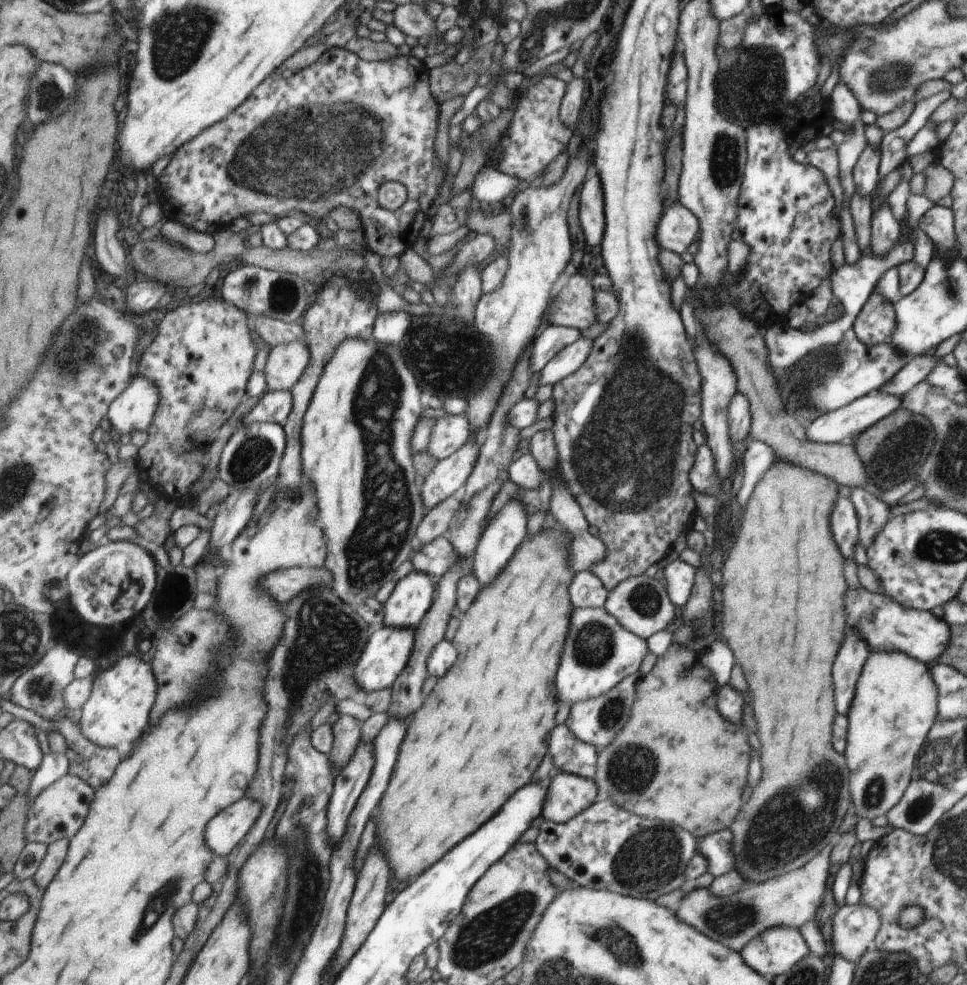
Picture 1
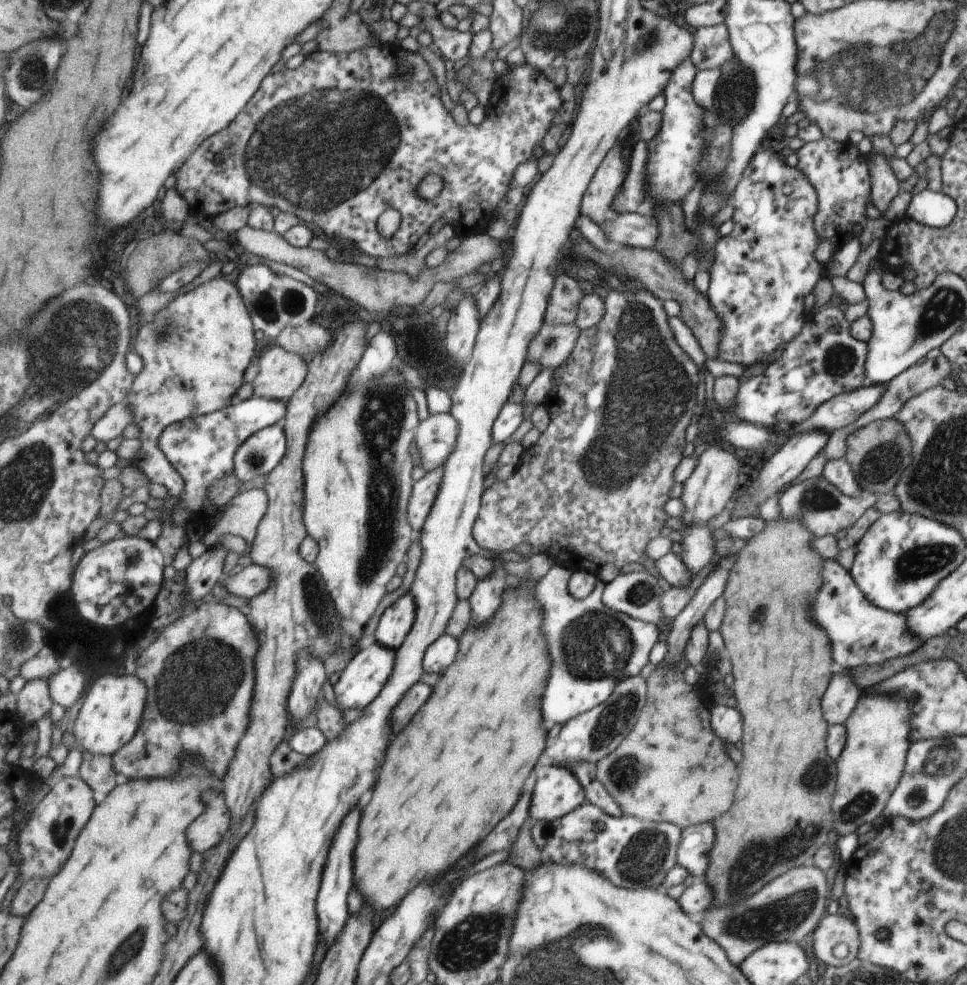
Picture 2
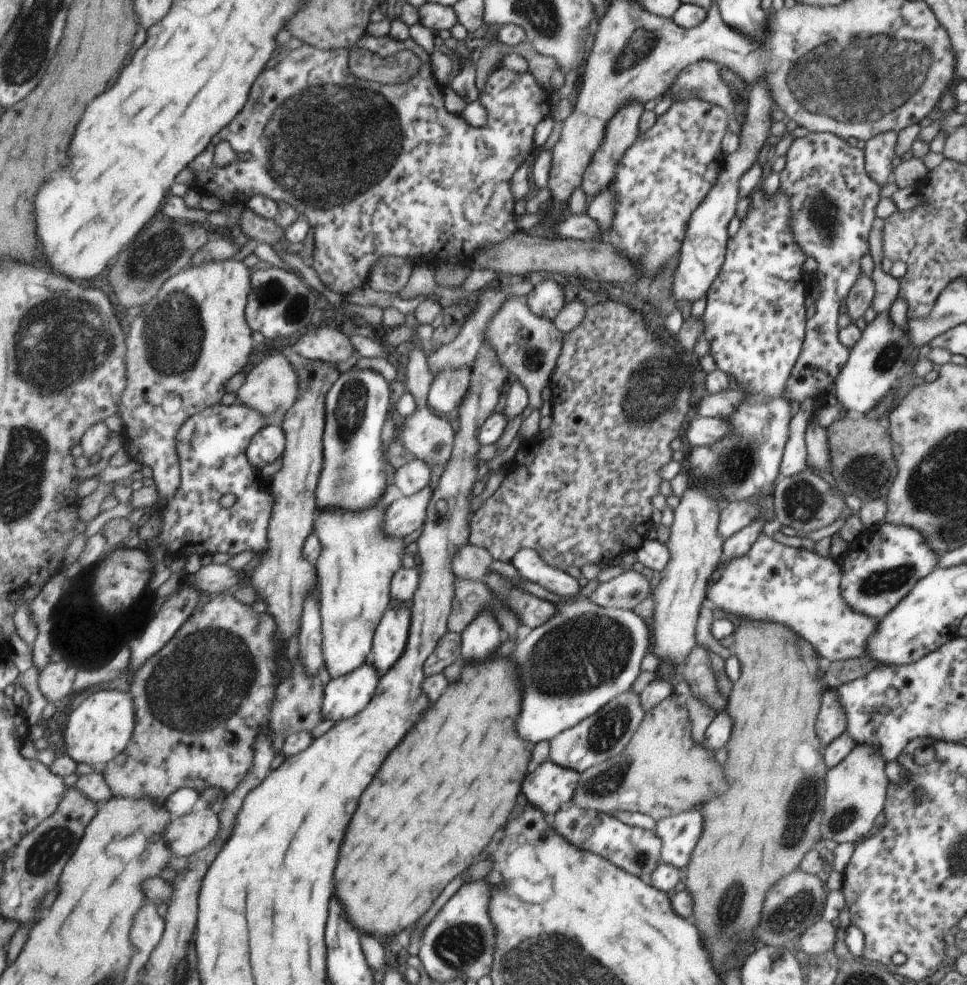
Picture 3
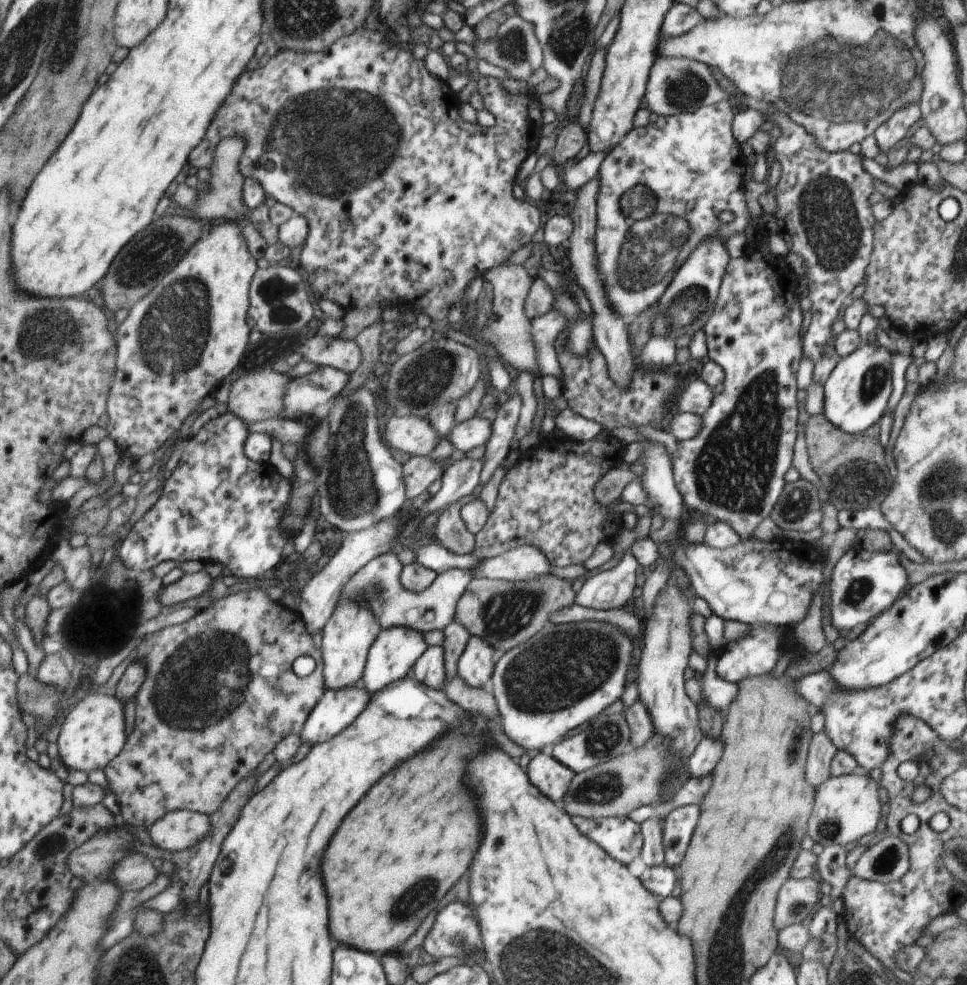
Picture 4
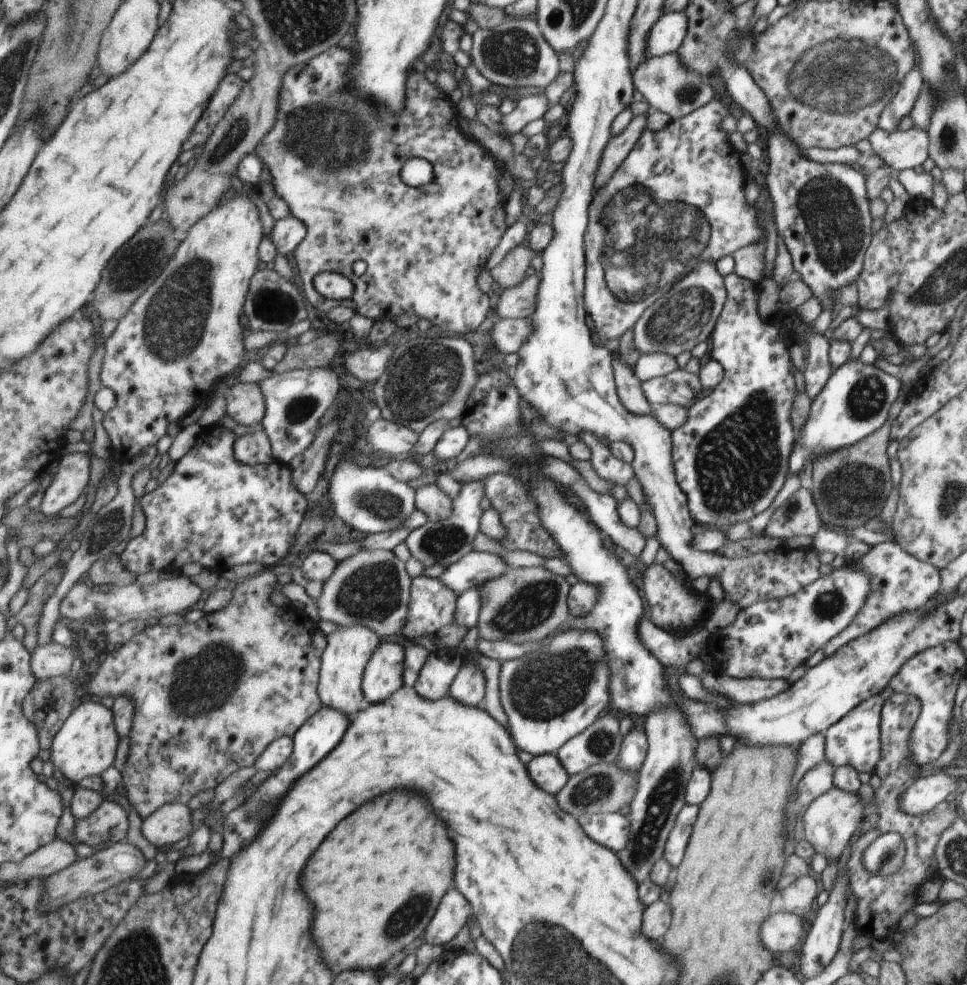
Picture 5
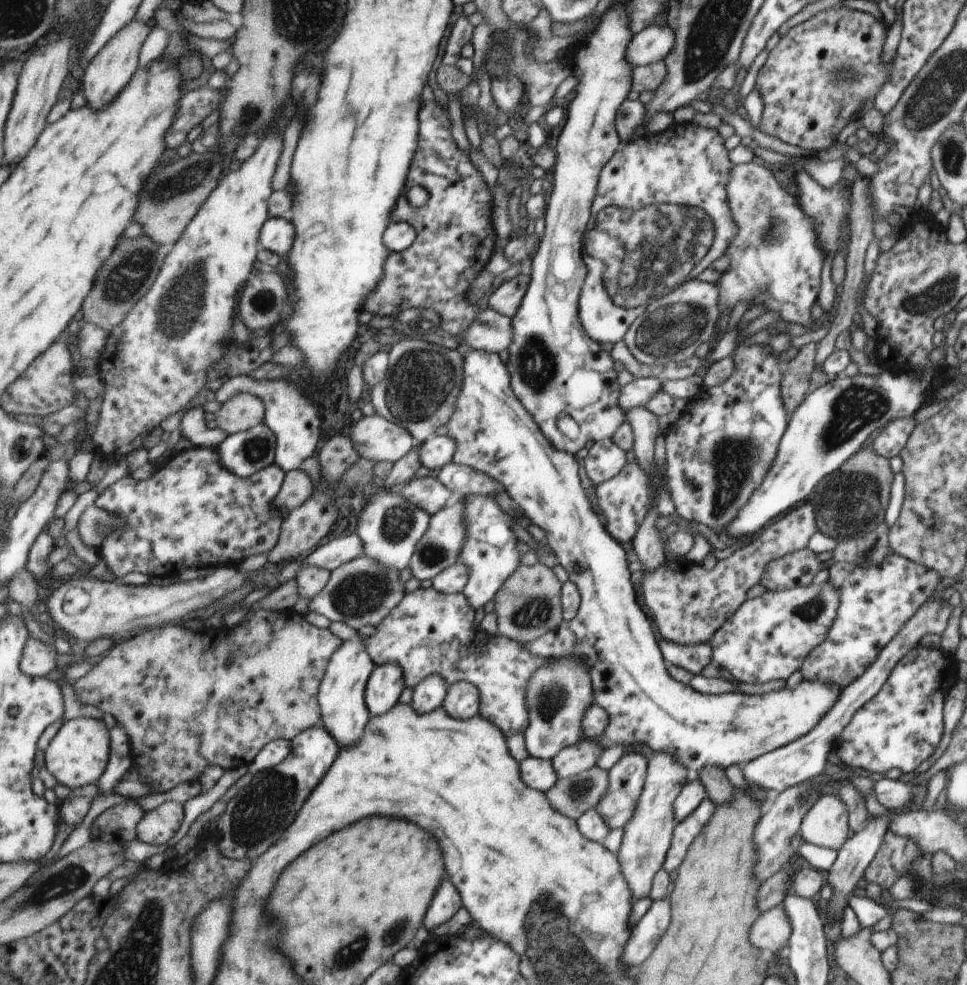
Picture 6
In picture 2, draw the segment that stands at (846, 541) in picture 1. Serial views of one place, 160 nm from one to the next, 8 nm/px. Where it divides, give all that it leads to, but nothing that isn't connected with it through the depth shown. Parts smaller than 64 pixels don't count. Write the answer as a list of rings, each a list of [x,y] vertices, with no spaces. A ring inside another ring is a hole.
[[[821,476],[818,478],[809,478],[798,484],[792,484],[779,495],[778,509],[780,517],[797,518],[801,524],[811,532],[811,536],[835,536],[839,530],[845,530],[864,512],[873,507],[878,496],[874,494],[862,494],[860,496],[844,496],[838,492],[831,484],[828,484]]]

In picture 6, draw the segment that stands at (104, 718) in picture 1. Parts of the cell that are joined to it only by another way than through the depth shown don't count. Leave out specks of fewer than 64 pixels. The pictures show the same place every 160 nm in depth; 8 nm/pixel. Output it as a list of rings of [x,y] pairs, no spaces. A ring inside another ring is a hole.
[[[76,717],[65,722],[45,749],[45,766],[61,784],[76,790],[97,784],[112,754],[112,731],[107,728],[103,719]]]

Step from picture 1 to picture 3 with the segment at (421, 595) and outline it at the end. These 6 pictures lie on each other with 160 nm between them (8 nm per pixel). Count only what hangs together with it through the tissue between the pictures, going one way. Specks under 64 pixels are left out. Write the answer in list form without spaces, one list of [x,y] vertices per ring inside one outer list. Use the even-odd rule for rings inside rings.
[[[390,606],[377,623],[373,635],[371,664],[379,675],[388,671],[407,646],[411,630],[411,610],[407,607]]]

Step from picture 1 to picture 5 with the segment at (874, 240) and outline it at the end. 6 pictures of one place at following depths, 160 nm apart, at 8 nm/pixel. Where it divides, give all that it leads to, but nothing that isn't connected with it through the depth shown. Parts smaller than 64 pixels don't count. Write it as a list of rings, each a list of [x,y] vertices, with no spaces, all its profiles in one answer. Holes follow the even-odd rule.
[[[915,64],[900,82],[899,87],[896,88],[895,96],[893,96],[888,106],[884,108],[881,116],[879,116],[876,128],[886,133],[895,132],[897,122],[905,114],[910,114],[914,105],[917,104],[918,96],[923,88],[922,84],[922,76]]]

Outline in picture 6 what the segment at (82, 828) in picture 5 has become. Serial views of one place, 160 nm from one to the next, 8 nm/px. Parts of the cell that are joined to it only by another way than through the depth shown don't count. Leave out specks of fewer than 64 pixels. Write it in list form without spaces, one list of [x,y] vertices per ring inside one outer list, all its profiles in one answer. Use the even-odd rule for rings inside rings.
[[[130,801],[105,809],[90,826],[91,839],[117,841],[127,846],[138,839],[136,830],[145,812]]]

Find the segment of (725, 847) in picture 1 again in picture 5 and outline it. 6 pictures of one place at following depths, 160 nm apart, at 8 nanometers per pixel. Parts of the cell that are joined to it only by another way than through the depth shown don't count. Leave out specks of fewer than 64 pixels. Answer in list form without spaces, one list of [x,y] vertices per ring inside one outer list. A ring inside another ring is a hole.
[[[685,804],[680,808],[676,816],[675,826],[671,830],[664,844],[664,852],[661,858],[665,859],[670,866],[677,866],[684,855],[684,848],[688,844],[689,835],[692,834],[692,826],[696,819],[699,807]]]

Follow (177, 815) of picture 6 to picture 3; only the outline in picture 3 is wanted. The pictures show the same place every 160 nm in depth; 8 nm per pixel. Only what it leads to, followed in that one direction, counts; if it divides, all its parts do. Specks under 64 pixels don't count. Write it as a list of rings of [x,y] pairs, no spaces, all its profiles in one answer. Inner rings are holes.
[[[200,806],[173,820],[166,831],[166,841],[174,856],[191,857],[209,846],[220,831],[218,810]]]

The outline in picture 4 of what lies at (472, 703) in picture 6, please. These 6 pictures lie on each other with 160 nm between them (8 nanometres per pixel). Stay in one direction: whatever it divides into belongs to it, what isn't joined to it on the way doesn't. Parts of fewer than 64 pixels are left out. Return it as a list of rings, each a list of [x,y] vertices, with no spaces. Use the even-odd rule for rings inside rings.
[[[471,635],[456,663],[456,674],[473,688],[488,688],[495,649],[480,636]]]

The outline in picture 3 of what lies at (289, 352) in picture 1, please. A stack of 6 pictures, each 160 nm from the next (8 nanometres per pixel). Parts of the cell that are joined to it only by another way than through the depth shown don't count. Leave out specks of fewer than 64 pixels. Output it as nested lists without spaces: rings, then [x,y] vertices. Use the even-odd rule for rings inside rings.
[[[281,352],[271,354],[266,359],[255,365],[247,374],[248,377],[243,386],[238,390],[238,402],[245,403],[248,407],[256,408],[263,416],[267,423],[273,418],[283,420],[295,402],[299,394],[299,380],[293,364],[289,358]]]

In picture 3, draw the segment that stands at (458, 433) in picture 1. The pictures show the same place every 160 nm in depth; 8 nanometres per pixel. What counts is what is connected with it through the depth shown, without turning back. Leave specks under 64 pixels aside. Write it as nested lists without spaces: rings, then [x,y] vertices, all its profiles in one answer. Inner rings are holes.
[[[416,404],[417,409],[413,414],[406,416],[401,425],[400,441],[401,444],[414,454],[416,459],[422,460],[429,467],[429,489],[433,490],[439,480],[440,474],[444,471],[444,466],[455,445],[455,433],[447,421],[435,414],[431,414],[428,406]]]

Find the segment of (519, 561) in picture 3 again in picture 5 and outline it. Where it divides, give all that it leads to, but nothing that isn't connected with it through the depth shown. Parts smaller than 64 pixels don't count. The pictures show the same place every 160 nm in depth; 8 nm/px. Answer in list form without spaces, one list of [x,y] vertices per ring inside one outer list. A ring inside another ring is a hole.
[[[469,551],[450,564],[439,578],[457,595],[471,587],[479,587],[509,570],[508,564],[495,553]]]

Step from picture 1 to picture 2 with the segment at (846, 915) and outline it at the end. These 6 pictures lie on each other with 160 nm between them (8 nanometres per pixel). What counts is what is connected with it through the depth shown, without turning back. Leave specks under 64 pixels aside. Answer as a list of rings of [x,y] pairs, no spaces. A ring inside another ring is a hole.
[[[832,912],[825,916],[813,932],[813,953],[823,964],[845,966],[857,957],[859,934],[854,922],[842,914]]]

